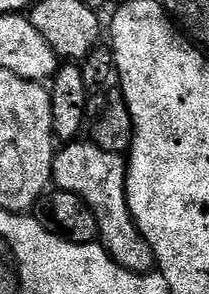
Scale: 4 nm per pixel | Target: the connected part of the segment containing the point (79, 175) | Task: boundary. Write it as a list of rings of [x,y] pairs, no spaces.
[[[74,140],[62,145],[53,156],[52,185],[59,190],[77,194],[91,210],[97,221],[100,245],[132,274],[148,274],[154,269],[153,253],[137,231],[125,195],[127,162],[120,154],[103,152],[89,140]]]

